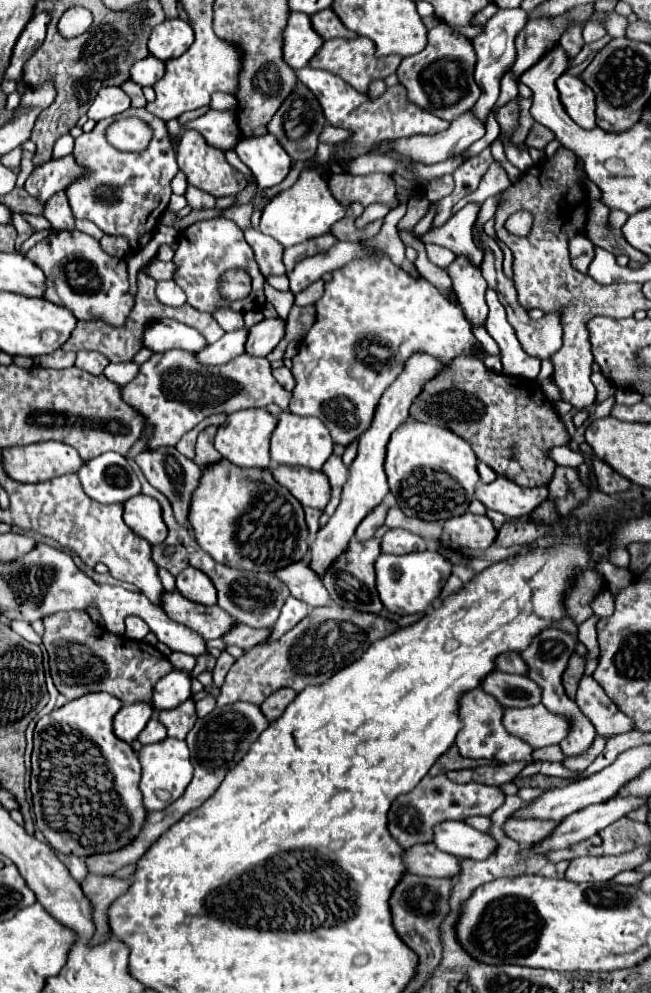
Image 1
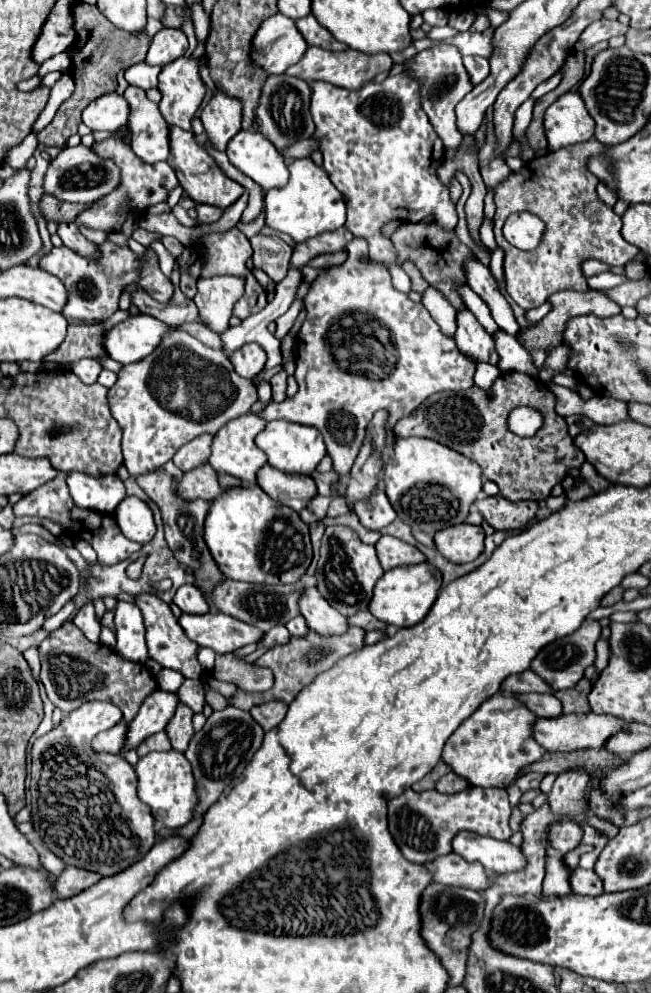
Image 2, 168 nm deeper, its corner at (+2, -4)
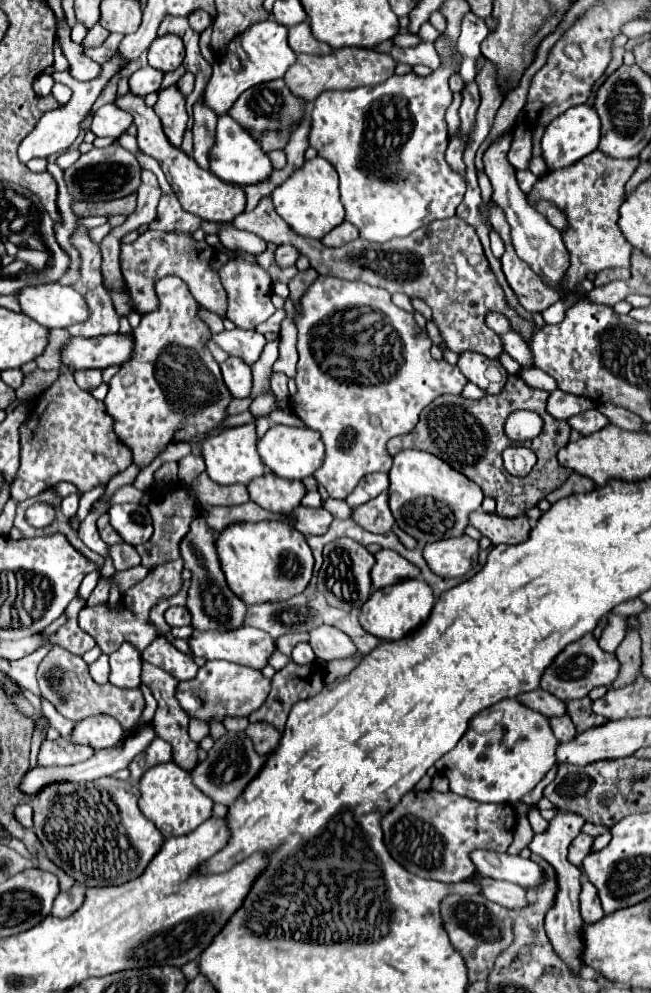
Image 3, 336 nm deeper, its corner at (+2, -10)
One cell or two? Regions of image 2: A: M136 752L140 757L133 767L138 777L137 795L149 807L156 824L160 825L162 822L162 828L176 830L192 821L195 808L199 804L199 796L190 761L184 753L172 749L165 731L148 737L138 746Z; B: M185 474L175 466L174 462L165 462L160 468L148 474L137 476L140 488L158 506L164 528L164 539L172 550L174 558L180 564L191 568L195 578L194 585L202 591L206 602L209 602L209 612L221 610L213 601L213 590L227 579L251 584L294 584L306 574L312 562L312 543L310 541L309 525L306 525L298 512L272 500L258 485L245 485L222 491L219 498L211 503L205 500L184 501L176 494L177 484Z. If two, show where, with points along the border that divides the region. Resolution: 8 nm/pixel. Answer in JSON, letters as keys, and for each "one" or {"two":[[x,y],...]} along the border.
{"A":{"two":[[171,749],[163,751],[154,750],[140,757]]},"B":{"two":[[211,503],[204,518],[203,540],[220,573],[226,579]]}}

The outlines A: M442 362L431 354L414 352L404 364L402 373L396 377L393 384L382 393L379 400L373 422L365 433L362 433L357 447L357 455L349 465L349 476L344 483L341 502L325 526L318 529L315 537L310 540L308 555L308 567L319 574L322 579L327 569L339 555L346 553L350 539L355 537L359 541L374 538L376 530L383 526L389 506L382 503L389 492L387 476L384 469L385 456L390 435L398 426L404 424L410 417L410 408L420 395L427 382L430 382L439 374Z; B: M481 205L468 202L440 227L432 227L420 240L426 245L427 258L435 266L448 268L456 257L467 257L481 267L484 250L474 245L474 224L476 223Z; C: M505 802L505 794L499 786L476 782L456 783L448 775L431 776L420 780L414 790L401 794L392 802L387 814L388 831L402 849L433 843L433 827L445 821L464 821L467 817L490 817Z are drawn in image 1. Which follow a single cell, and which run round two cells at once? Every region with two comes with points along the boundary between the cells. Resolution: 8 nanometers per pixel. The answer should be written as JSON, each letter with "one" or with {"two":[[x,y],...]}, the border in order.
{"A":{"two":[[381,503],[376,505],[359,522],[355,527],[354,536]]},"B":{"two":[[426,246],[430,243],[441,245],[449,249],[456,256]]},"C":"one"}

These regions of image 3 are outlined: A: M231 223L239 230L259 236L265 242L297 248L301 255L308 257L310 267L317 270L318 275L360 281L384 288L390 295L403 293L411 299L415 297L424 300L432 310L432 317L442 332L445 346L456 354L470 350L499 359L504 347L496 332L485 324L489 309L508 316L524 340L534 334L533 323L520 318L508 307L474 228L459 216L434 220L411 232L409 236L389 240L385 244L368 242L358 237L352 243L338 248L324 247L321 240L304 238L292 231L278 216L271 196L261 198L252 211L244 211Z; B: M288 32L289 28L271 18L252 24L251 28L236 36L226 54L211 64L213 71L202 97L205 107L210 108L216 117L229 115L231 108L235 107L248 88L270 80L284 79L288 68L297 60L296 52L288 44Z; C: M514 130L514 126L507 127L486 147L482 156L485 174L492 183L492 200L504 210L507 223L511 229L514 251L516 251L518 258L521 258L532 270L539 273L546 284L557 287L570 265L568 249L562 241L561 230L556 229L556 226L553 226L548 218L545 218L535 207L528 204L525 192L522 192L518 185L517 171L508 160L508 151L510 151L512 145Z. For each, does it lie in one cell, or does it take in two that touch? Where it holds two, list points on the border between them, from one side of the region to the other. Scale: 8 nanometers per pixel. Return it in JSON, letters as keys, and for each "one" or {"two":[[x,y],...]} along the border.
{"A":"one","B":"one","C":"one"}

